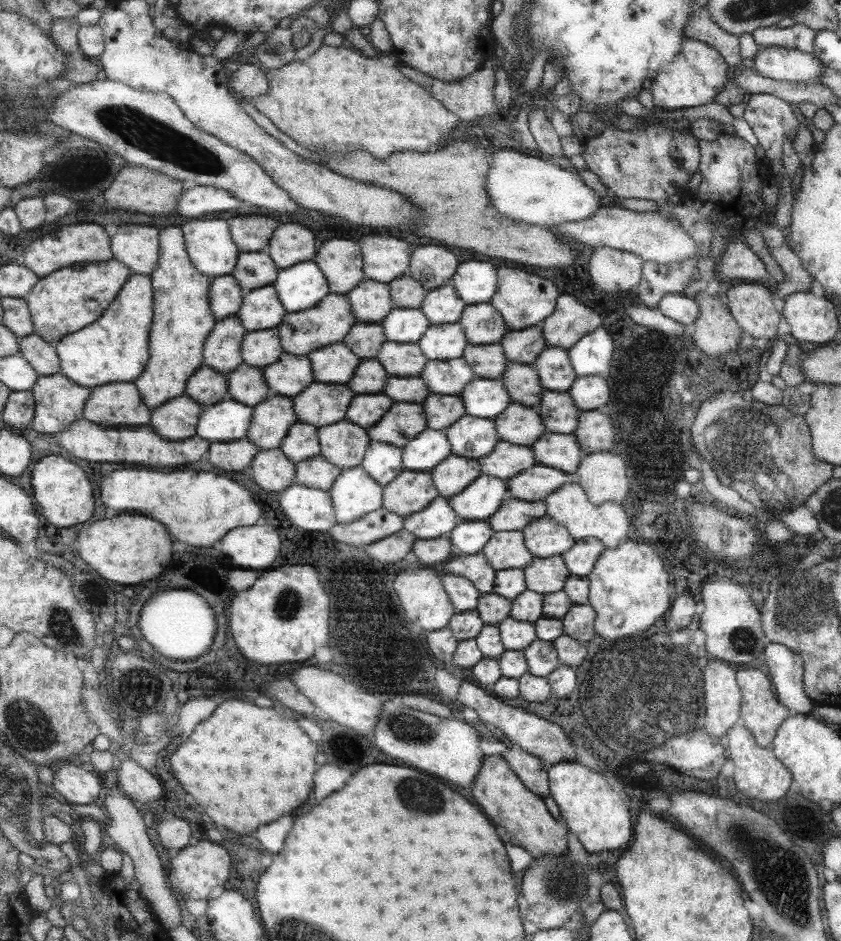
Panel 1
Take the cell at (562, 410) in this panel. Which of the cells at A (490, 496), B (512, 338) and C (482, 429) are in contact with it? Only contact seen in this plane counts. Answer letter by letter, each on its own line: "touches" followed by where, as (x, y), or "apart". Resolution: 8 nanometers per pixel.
A: apart
B: apart
C: apart

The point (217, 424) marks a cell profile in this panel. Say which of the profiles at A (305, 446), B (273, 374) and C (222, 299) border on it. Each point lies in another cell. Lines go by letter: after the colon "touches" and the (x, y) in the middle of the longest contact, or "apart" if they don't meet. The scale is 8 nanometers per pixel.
A: apart
B: apart
C: apart

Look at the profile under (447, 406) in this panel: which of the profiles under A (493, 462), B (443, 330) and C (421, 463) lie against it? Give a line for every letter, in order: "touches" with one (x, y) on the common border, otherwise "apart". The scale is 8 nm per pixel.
A: apart
B: apart
C: touches (434, 429)

